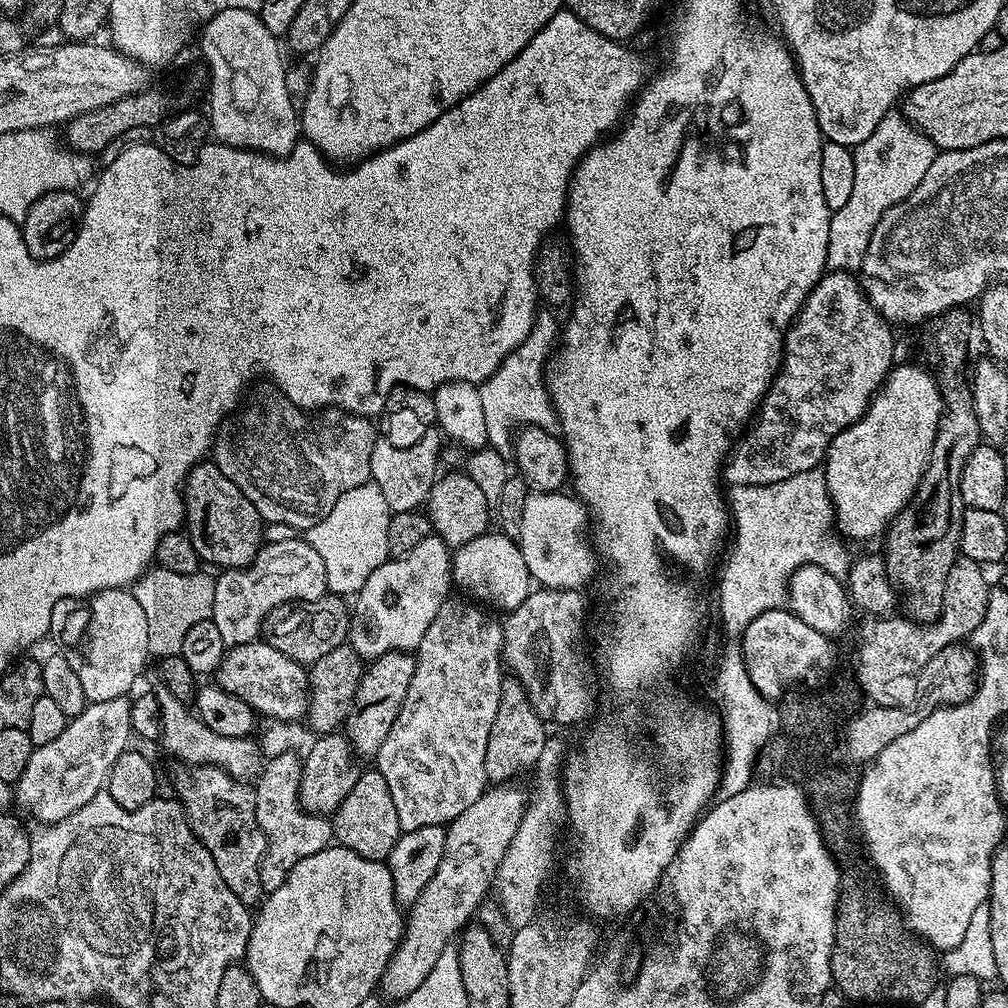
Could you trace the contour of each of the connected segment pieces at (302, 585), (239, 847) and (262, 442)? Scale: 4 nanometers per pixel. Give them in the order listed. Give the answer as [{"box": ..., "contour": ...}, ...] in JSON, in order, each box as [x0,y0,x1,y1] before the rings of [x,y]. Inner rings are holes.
[{"box":[210,538,328,648],"contour":[[[304,538],[276,540],[273,544],[265,543],[247,568],[230,568],[221,571],[215,577],[215,582],[214,606],[210,619],[218,626],[219,633],[222,634],[222,642],[228,648],[242,646],[257,639],[263,633],[265,618],[278,606],[298,600],[317,600],[328,592],[326,566],[322,566],[322,558],[318,558],[318,550],[314,550],[314,546],[310,546]]]},{"box":[172,764,266,906],"contour":[[[214,764],[180,766],[172,776],[175,795],[184,810],[184,817],[197,840],[206,846],[222,882],[234,890],[245,906],[256,906],[266,893],[260,877],[260,863],[266,850],[266,838],[258,826],[256,817],[256,794],[253,785],[241,782],[226,770]],[[253,904],[253,905],[252,905]]]},{"box":[210,394,378,530],"contour":[[[276,394],[265,408],[246,413],[244,420],[225,423],[217,431],[210,449],[218,470],[254,502],[261,520],[269,525],[285,524],[288,528],[307,530],[330,514],[334,502],[338,502],[346,490],[354,490],[354,486],[367,484],[372,478],[370,454],[378,439],[378,428],[369,417],[339,410],[321,411],[320,420],[307,420],[304,416],[307,416],[305,409],[291,404],[287,396]]]}]

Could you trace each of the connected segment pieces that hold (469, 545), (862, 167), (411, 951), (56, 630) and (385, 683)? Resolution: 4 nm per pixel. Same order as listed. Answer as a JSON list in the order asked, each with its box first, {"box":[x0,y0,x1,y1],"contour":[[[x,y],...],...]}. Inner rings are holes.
[{"box":[452,530,530,610],"contour":[[[489,530],[484,535],[474,538],[474,542],[466,542],[461,548],[455,549],[452,558],[452,583],[457,589],[460,587],[462,591],[469,592],[469,594],[464,594],[471,597],[473,601],[484,606],[493,604],[496,608],[504,608],[503,610],[522,606],[522,602],[526,602],[530,591],[530,577],[526,562],[523,561],[523,556],[520,553],[519,543],[513,537],[506,536],[499,530]]]},{"box":[829,114,937,273],"contour":[[[890,114],[878,122],[874,134],[870,134],[870,138],[851,153],[852,189],[844,205],[831,213],[829,269],[855,273],[863,265],[866,246],[870,246],[874,228],[886,210],[900,204],[916,189],[918,182],[926,178],[926,170],[930,170],[930,162],[934,162],[937,154],[936,143],[926,138],[915,124],[909,124],[903,115]]]},{"box":[378,786,525,1000],"contour":[[[516,786],[489,787],[480,795],[478,802],[466,806],[466,810],[462,810],[462,814],[458,814],[458,818],[454,818],[447,825],[444,857],[442,862],[438,862],[438,870],[434,870],[434,878],[426,882],[426,890],[422,890],[422,894],[418,894],[416,901],[407,909],[404,933],[378,985],[381,993],[384,991],[386,995],[397,1000],[402,996],[409,996],[416,990],[426,978],[426,974],[434,970],[434,962],[438,962],[438,954],[447,950],[461,935],[462,929],[471,921],[468,919],[479,910],[484,895],[489,895],[493,887],[495,871],[498,870],[499,863],[506,855],[507,846],[513,841],[519,820],[525,810],[525,789],[512,787]]]},{"box":[50,588,150,703],"contour":[[[107,588],[93,596],[67,596],[65,600],[58,601],[52,611],[50,636],[58,644],[57,651],[75,671],[89,703],[106,702],[127,695],[150,658],[146,614],[142,614],[138,598],[128,588]]]},{"box":[342,651,416,758],"contour":[[[411,651],[387,652],[365,667],[354,702],[342,725],[342,732],[357,757],[375,758],[382,742],[386,742],[386,734],[390,734],[390,726],[394,726],[398,710],[402,710],[402,702],[406,702],[406,690],[410,690],[415,669],[416,658]]]}]

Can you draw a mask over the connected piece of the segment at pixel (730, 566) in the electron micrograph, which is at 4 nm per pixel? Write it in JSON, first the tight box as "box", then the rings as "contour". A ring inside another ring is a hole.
{"box":[720,471,850,633],"contour":[[[823,471],[803,472],[794,478],[766,486],[731,485],[726,492],[726,507],[734,536],[736,532],[736,541],[732,549],[731,544],[727,549],[728,557],[720,568],[720,620],[726,631],[743,633],[744,627],[758,618],[758,614],[785,607],[789,599],[789,580],[796,568],[804,564],[816,564],[834,576],[847,577],[850,567],[849,545],[840,538],[828,540],[828,535],[834,532],[834,509]]]}

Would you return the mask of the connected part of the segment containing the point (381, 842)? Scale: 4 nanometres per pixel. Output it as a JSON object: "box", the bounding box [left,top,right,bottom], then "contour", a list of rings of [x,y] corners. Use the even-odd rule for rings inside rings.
{"box":[331,770,401,861],"contour":[[[375,770],[361,771],[353,790],[338,805],[331,821],[335,843],[354,850],[354,854],[362,854],[367,860],[387,861],[401,834],[398,810],[394,810],[394,798],[390,798],[390,786],[386,786],[386,778]]]}

